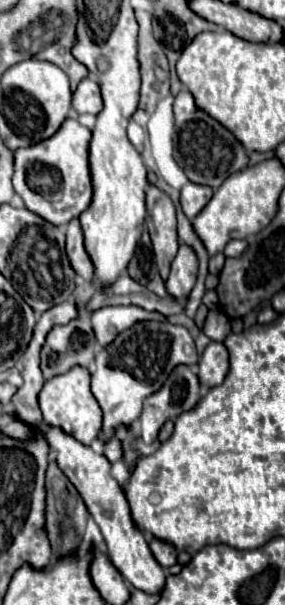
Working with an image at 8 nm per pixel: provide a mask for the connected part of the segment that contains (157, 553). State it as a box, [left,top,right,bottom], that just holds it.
[148,538,176,568]

